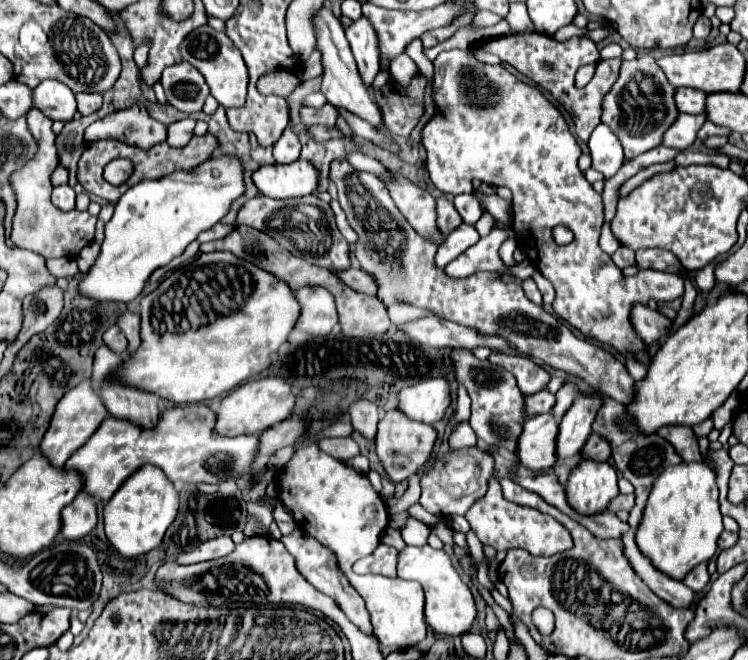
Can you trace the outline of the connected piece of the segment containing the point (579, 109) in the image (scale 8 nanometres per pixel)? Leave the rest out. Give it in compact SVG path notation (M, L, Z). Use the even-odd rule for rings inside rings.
M532 32L532 34L510 34L510 36L488 40L482 44L482 48L488 53L500 56L502 62L514 66L520 74L532 78L538 86L548 90L572 114L576 124L576 134L580 136L580 140L588 142L592 130L600 124L602 98L606 96L606 92L610 92L612 84L618 80L620 64L598 66L600 72L596 72L596 76L584 88L578 88L574 84L574 74L582 66L582 50L578 48L584 48L586 42L588 42L588 36L582 36L582 34L572 36L566 42L558 42L552 36Z

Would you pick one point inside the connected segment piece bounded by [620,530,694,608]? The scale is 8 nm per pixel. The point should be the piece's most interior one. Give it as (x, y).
(681, 596)

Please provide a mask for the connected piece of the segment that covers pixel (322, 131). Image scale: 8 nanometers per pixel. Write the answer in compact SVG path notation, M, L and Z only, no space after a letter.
M308 126L308 130L312 132L312 136L322 142L322 140L330 140L330 138L344 138L344 134L338 128L326 128L326 126Z

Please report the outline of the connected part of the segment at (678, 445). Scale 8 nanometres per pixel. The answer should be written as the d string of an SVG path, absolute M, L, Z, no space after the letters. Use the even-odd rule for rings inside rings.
M666 426L666 428L658 430L658 436L666 438L676 448L676 452L682 456L684 462L698 462L698 460L702 460L700 450L698 450L698 442L696 442L696 436L694 436L692 428Z

